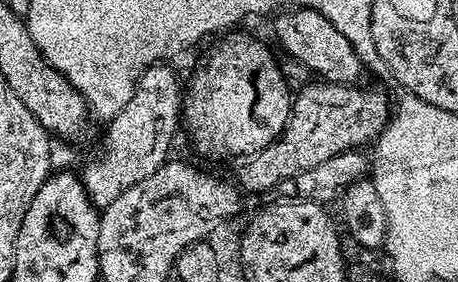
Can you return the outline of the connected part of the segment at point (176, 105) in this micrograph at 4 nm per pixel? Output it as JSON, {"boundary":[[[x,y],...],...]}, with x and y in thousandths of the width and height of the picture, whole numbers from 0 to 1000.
{"boundary":[[[345,223],[312,252],[303,294],[295,309],[295,337],[286,337],[284,358],[269,376],[269,394],[251,408],[247,426],[227,447],[229,532],[214,550],[205,571],[186,585],[186,603],[175,603],[177,645],[186,652],[190,691],[201,706],[214,745],[231,741],[277,663],[321,635],[321,621],[338,621],[347,592],[371,567],[369,525],[378,514],[378,482],[391,472],[391,433],[395,429],[395,348],[400,340],[400,287],[386,277],[386,259],[376,245],[376,227]]]}

